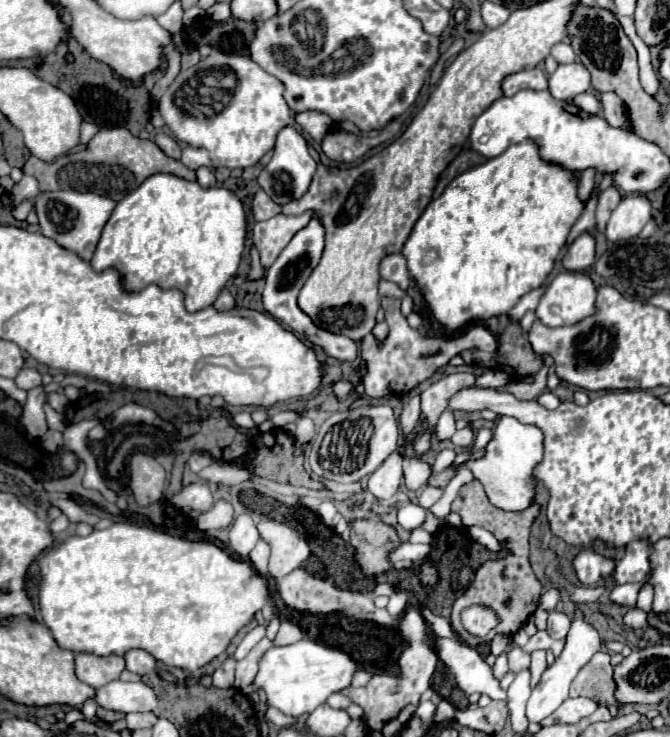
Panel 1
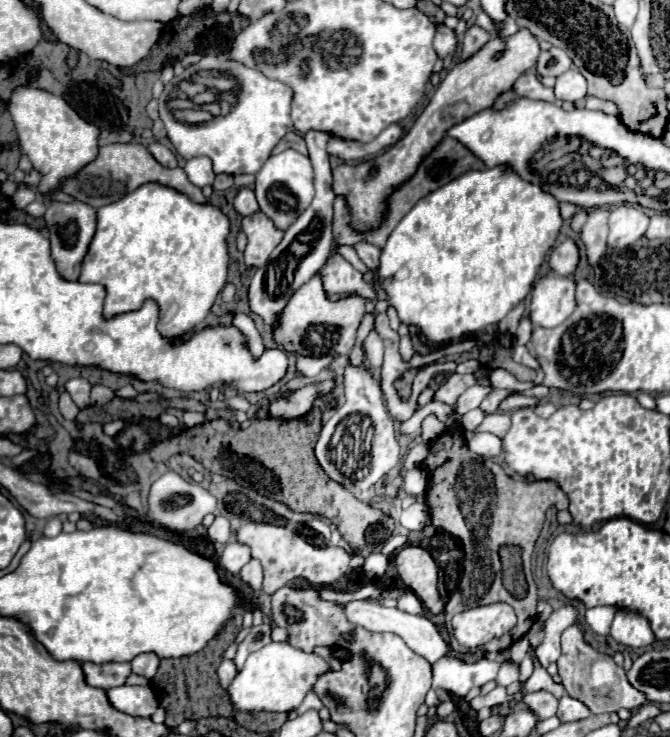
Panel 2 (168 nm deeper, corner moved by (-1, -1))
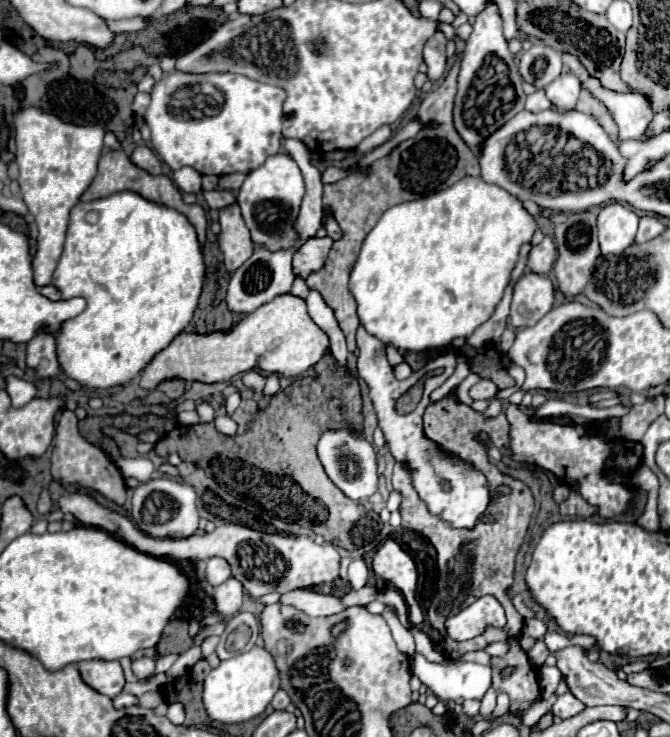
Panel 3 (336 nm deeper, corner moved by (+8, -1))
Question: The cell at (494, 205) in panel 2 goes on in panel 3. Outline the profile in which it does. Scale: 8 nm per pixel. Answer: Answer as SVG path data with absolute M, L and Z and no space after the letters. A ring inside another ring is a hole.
M471 176L427 198L385 210L375 228L365 236L351 270L349 292L357 302L361 326L383 344L405 352L439 348L455 338L471 336L477 326L491 318L495 306L501 302L509 274L517 264L519 248L531 240L537 228L533 216L515 196Z

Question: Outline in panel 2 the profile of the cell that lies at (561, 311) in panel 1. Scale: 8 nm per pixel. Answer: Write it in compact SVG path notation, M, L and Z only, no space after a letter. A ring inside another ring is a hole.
M542 276L532 288L530 320L542 328L562 324L576 310L576 282L572 276Z

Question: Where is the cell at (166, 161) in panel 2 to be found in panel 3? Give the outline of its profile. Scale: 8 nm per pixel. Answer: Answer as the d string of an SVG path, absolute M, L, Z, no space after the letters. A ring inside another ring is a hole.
M137 146L137 148L133 150L133 154L131 154L131 162L133 162L137 168L141 168L141 170L153 174L153 176L161 174L161 164L159 164L157 156L153 154L153 150L147 148L147 146Z

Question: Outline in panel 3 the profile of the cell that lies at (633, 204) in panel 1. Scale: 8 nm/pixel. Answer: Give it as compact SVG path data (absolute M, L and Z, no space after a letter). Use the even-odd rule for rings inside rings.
M611 202L601 208L597 216L601 254L619 254L635 240L639 216L623 204Z

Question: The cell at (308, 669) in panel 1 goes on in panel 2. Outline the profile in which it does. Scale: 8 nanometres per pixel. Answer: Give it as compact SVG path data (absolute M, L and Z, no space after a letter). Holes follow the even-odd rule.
M270 642L268 646L264 646L258 652L252 652L244 664L244 670L236 674L236 678L232 680L228 694L230 700L234 704L236 710L246 710L246 712L290 712L290 710L298 710L304 696L308 692L312 692L312 688L316 686L316 680L324 674L330 672L330 664L326 658L318 656L316 652L304 652L300 648L292 648L292 644L288 642Z

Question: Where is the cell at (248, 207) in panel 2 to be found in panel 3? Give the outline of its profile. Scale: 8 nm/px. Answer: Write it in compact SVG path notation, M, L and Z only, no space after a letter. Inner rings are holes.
M211 190L211 192L203 192L203 198L207 202L209 208L215 208L215 210L221 210L225 206L231 206L235 202L233 194L227 192L227 190Z

